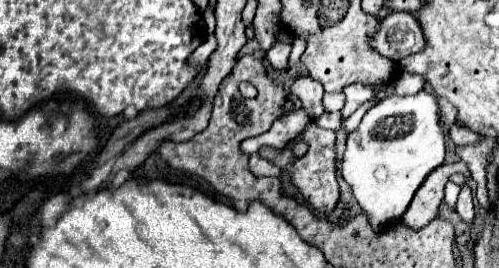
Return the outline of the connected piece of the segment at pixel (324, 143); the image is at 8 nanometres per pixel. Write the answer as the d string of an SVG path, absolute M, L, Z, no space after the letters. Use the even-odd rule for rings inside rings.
M311 120L295 140L289 140L285 144L283 150L273 150L271 146L265 146L265 148L259 150L259 156L267 158L275 166L279 166L281 172L291 178L291 184L295 186L297 194L305 200L305 204L309 204L313 210L317 210L321 214L331 214L335 210L337 202L339 202L339 186L337 186L337 176L335 176L335 172L337 172L335 142L337 142L337 132L335 130L321 128L315 120ZM295 142L305 142L309 146L305 156L301 156L301 158L293 156Z

